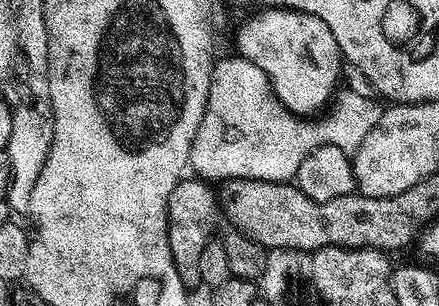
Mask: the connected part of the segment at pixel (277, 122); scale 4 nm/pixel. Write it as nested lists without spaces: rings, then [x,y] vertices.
[[[243,56],[217,57],[202,124],[198,124],[188,157],[191,173],[204,180],[245,178],[287,182],[295,179],[302,160],[314,148],[337,146],[350,156],[355,154],[370,128],[378,124],[382,106],[375,97],[363,98],[349,89],[343,93],[335,101],[333,114],[317,120],[301,120],[278,100],[266,72],[258,64]]]

